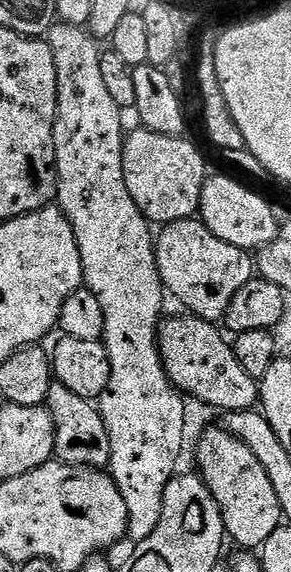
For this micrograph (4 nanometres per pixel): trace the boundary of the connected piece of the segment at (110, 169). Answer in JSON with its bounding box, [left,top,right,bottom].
[48,24,186,543]

